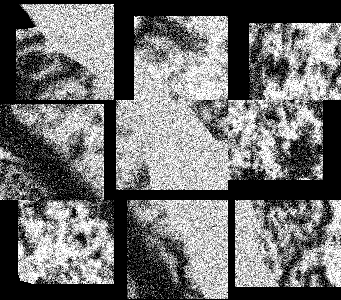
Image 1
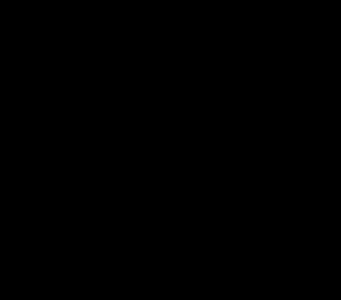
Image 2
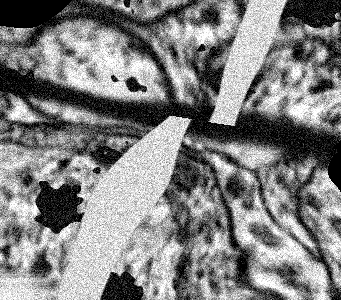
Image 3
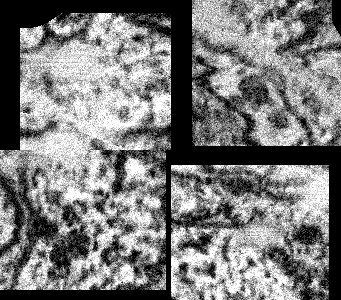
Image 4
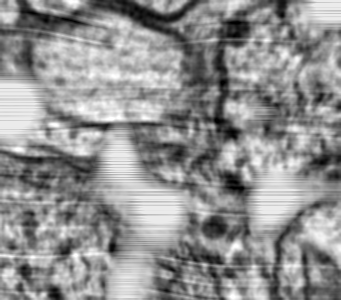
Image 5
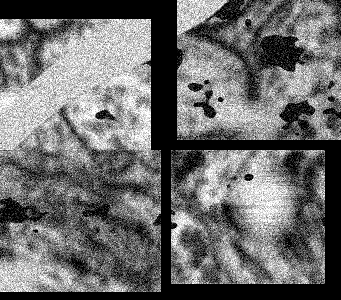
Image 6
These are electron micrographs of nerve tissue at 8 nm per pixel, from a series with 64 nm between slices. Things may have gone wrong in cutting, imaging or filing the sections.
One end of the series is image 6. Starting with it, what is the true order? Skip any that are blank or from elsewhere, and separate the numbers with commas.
6, 1, 4, 5, 3

